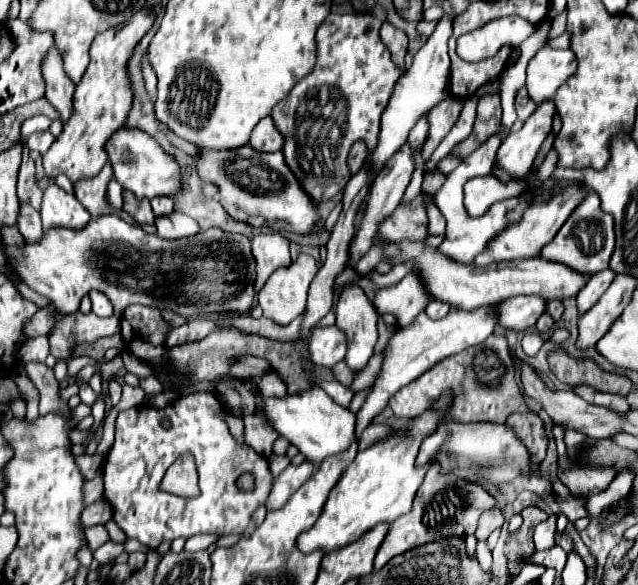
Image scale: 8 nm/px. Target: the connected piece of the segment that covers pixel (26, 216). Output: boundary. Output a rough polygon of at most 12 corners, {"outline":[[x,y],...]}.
{"outline":[[21,203],[17,227],[27,241],[43,235],[41,215]]}

